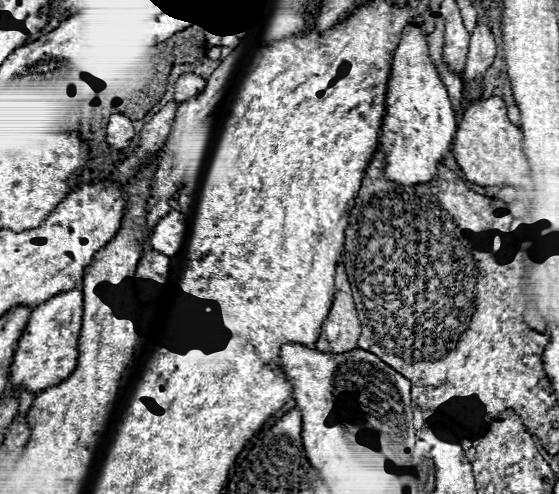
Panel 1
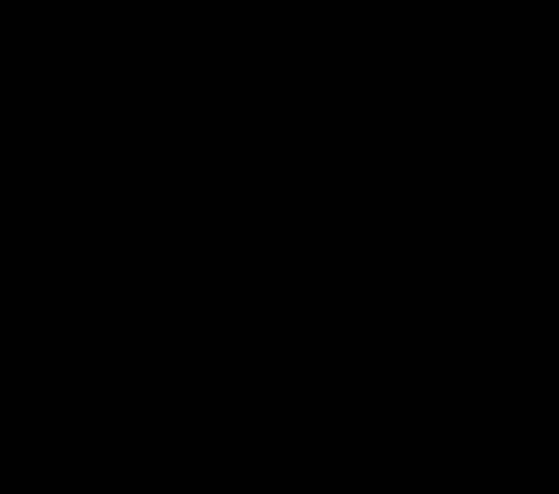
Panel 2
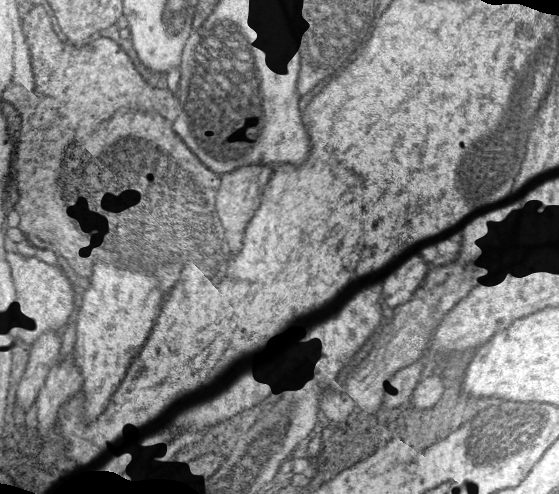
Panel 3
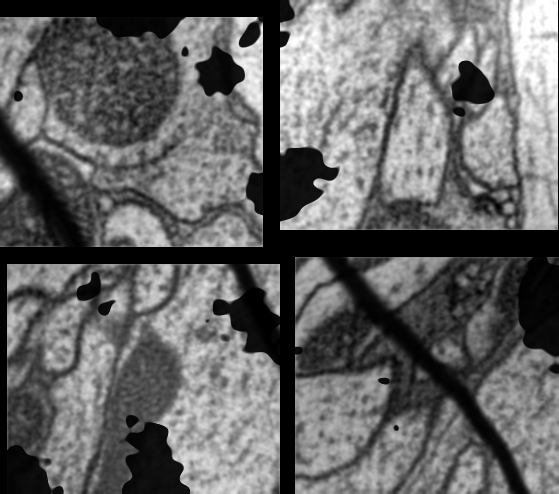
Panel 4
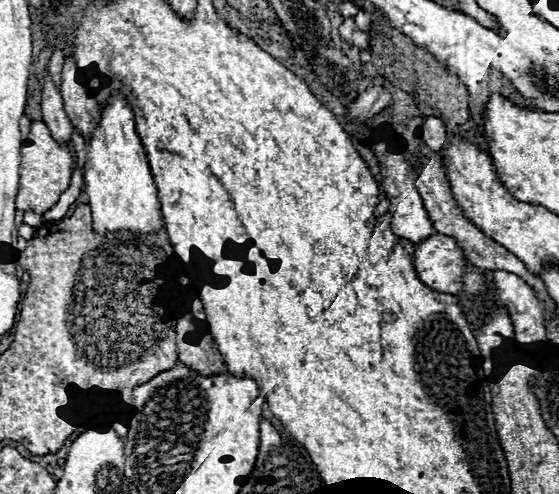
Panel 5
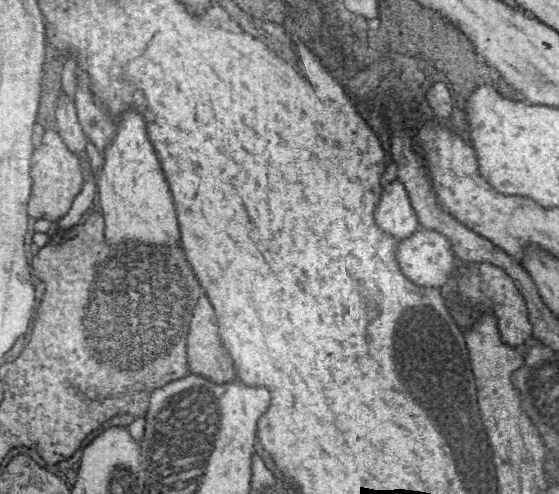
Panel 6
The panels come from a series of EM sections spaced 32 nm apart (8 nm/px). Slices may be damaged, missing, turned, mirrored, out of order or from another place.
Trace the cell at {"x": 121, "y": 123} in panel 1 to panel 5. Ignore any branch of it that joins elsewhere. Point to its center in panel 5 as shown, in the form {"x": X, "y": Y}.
{"x": 433, "y": 134}

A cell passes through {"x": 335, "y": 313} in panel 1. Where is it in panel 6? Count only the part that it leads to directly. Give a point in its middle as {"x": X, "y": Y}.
{"x": 206, "y": 356}

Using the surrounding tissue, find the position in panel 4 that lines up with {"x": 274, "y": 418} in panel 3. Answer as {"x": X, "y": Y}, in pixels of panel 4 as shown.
{"x": 503, "y": 327}

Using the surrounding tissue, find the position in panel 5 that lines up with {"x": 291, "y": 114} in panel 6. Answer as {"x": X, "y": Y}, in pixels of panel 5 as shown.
{"x": 277, "y": 109}

